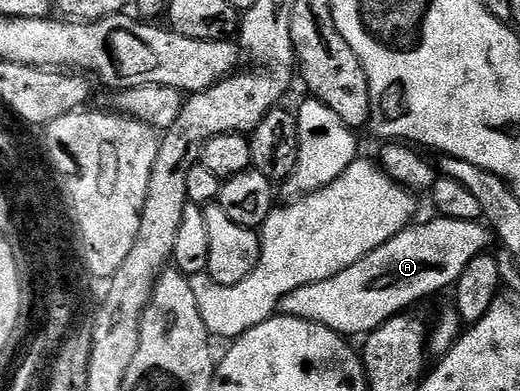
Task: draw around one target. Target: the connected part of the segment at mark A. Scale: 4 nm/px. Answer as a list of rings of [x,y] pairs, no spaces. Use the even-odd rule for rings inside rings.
[[[433,218],[423,224],[415,222],[406,226],[387,244],[380,245],[335,277],[289,292],[278,306],[280,313],[323,324],[345,338],[359,338],[408,311],[415,302],[452,289],[471,260],[492,244],[493,234],[480,221]]]

